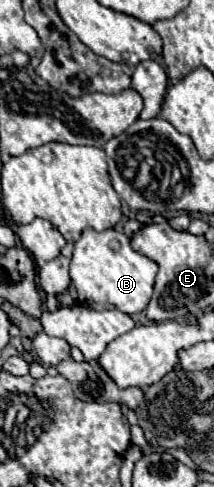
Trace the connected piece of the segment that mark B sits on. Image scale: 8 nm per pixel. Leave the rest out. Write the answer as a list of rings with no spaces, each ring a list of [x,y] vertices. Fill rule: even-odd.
[[[87,228],[73,246],[71,258],[71,280],[77,290],[77,298],[87,308],[97,310],[119,310],[125,314],[143,312],[153,294],[153,282],[157,264],[147,256],[135,252],[129,238],[117,230],[95,232]],[[111,240],[119,240],[119,248],[111,248]]]

